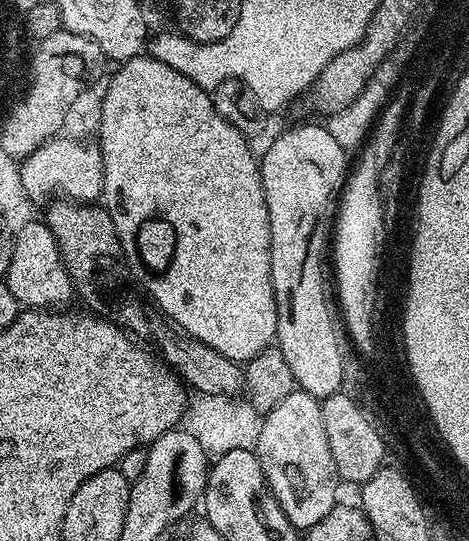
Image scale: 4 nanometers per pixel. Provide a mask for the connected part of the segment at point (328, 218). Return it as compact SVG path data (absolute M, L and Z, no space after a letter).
M323 123L320 124L296 124L293 128L288 128L268 149L265 150L264 156L259 157L260 177L262 178L262 190L266 198L266 206L270 214L270 270L272 271L272 285L274 286L274 294L276 295L276 313L278 314L278 322L276 323L275 347L282 350L282 358L286 358L286 362L290 366L290 374L294 374L299 391L308 392L314 397L323 398L341 391L340 383L342 382L342 354L344 349L338 342L338 334L336 333L336 321L332 308L328 305L328 292L324 289L324 258L326 262L326 253L330 248L330 237L334 232L334 217L338 207L338 193L343 189L346 179L346 164L344 168L344 160L346 154L342 150L342 146L338 146L338 142L334 142L330 130Z

